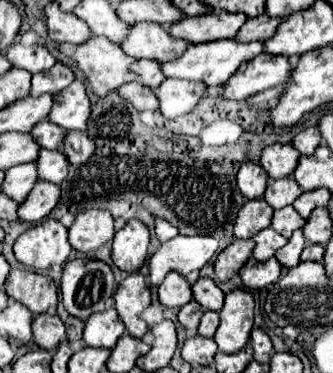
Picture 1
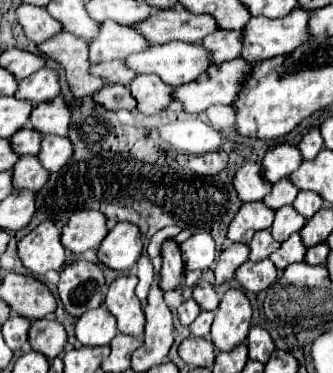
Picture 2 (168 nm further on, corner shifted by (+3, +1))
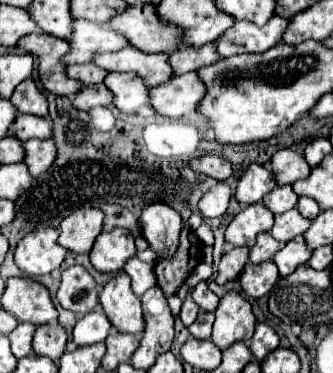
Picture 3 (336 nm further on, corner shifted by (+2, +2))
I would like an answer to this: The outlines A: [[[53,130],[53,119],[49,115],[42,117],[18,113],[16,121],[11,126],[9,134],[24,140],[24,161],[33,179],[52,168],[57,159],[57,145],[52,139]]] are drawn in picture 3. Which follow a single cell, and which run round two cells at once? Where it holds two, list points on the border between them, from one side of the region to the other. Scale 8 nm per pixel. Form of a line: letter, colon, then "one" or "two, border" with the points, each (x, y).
A: two, border (51, 139), (31, 138), (24, 141)

